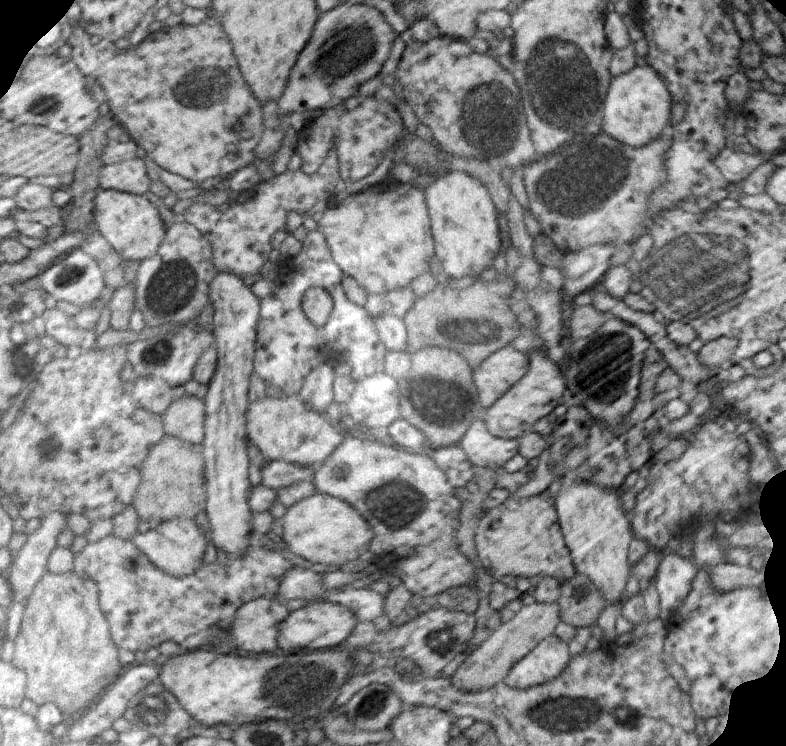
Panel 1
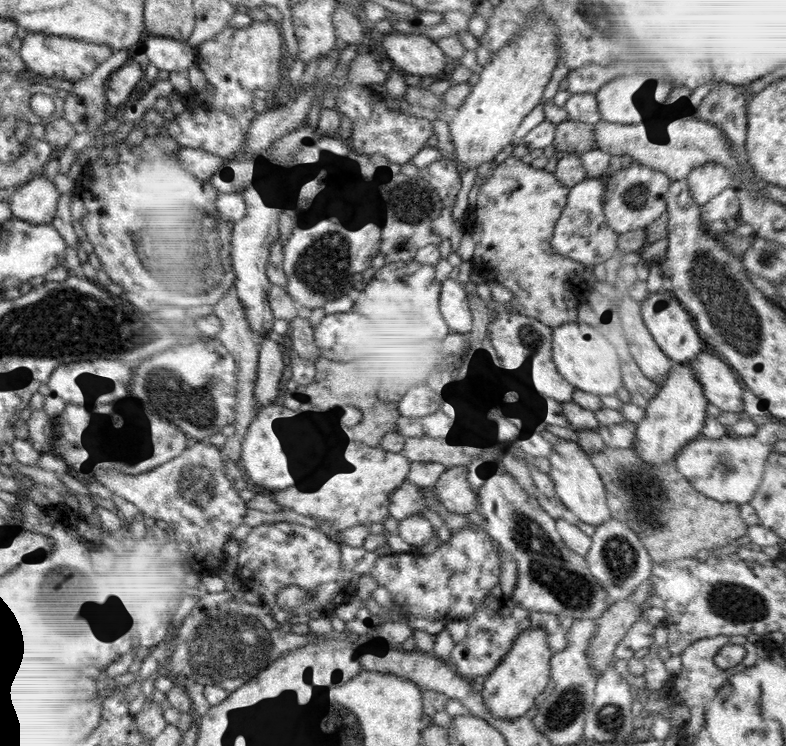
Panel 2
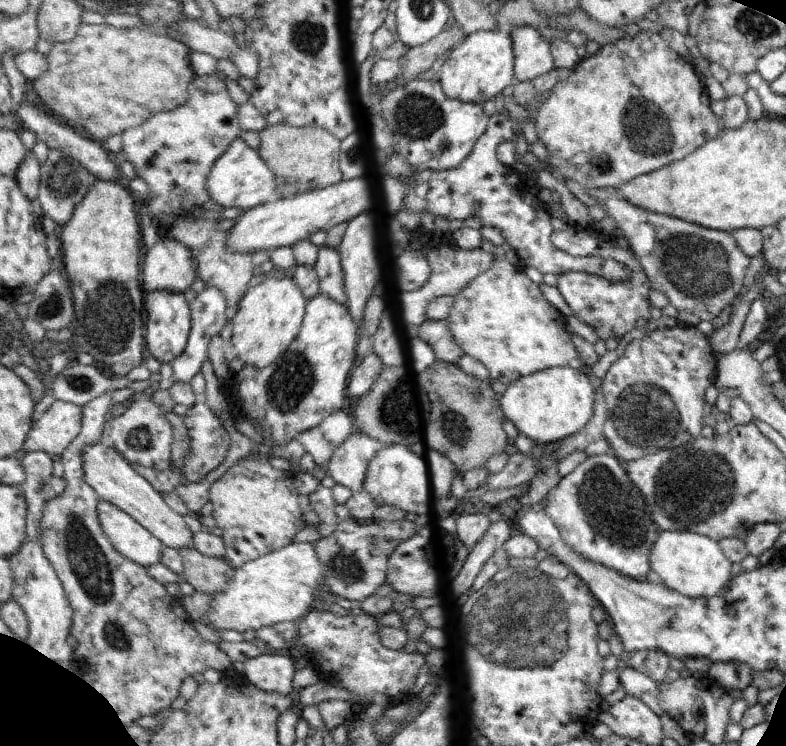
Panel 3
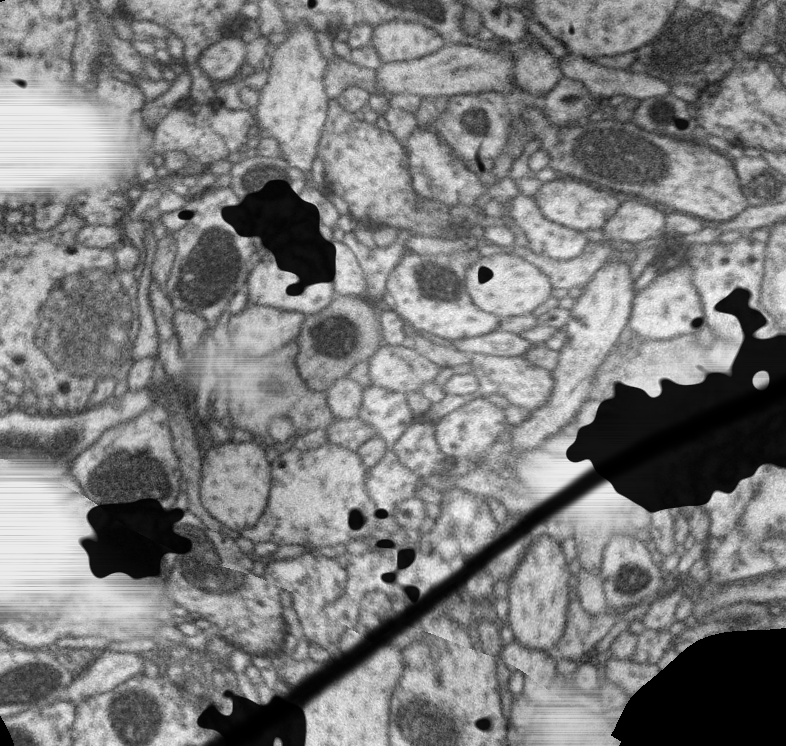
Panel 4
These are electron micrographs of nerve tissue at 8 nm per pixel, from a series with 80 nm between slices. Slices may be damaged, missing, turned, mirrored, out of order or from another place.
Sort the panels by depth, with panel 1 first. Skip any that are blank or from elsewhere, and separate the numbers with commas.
1, 3, 4, 2

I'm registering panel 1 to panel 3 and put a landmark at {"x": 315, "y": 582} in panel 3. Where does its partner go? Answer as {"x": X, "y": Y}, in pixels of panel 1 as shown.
{"x": 599, "y": 504}

